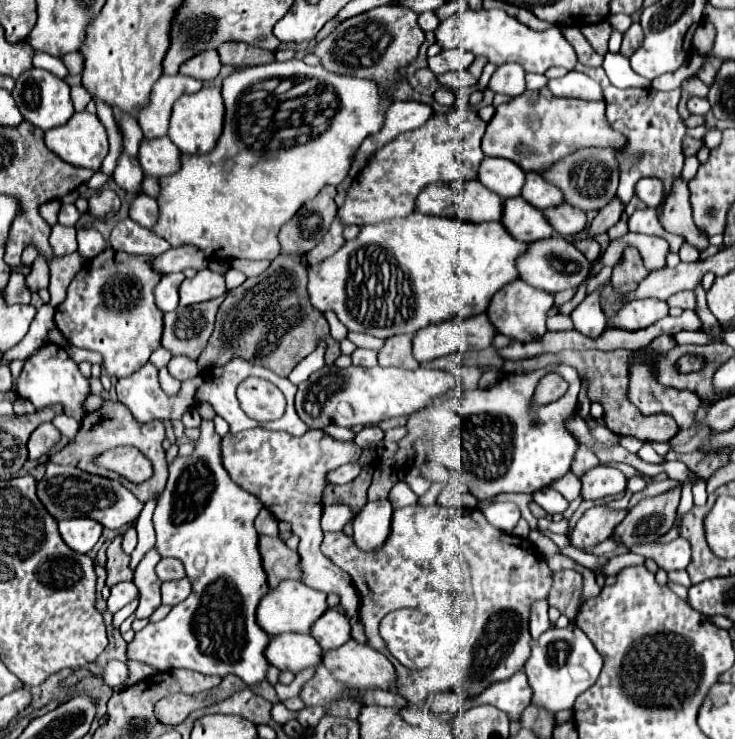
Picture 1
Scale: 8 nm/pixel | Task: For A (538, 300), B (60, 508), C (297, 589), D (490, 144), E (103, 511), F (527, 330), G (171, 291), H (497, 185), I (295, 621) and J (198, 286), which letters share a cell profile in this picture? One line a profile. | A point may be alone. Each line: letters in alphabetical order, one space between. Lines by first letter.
A F
B E
C I
D
G
H
J

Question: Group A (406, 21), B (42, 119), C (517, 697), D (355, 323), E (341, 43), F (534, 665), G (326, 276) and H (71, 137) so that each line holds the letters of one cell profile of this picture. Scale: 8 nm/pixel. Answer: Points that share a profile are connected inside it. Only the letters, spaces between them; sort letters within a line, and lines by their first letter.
A E
B
C
D G
F
H

